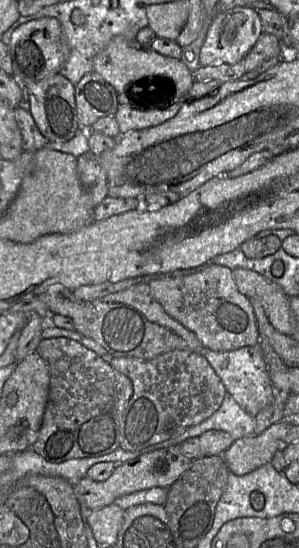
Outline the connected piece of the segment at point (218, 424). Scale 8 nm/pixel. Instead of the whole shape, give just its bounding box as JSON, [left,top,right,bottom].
[174,392,255,445]

